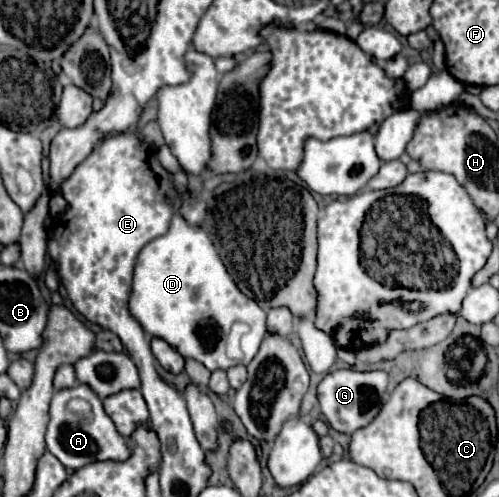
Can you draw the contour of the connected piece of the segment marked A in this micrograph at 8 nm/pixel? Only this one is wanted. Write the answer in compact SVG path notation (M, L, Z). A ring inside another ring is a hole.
M84 383L70 387L70 389L60 389L54 393L52 397L52 405L50 405L50 423L48 423L48 431L46 431L46 445L48 451L66 467L66 469L82 469L90 463L96 461L126 461L132 451L128 447L128 441L116 431L112 419L106 415L100 397ZM70 399L84 399L90 403L92 407L92 419L90 421L82 421L74 411L68 411L68 401Z

